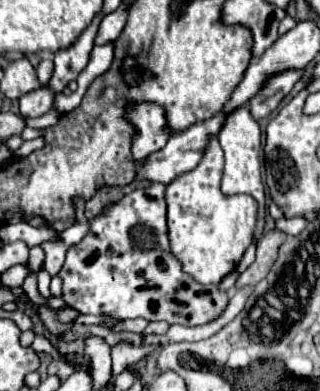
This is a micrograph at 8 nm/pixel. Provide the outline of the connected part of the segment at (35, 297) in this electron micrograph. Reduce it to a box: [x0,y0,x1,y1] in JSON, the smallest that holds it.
[24,267,46,305]

